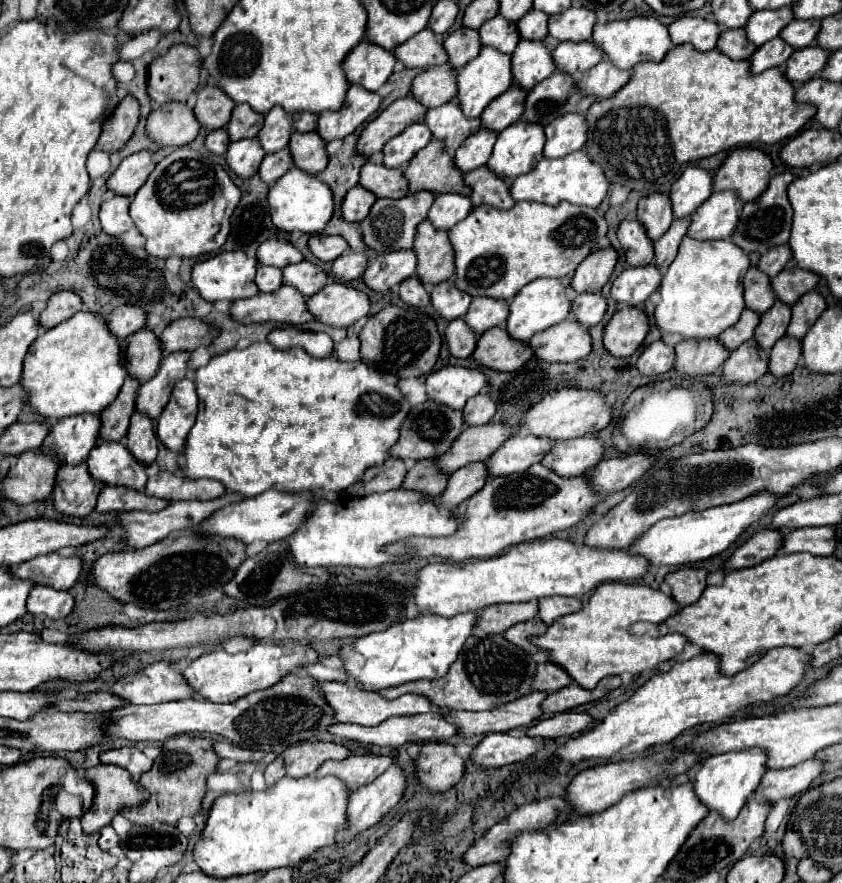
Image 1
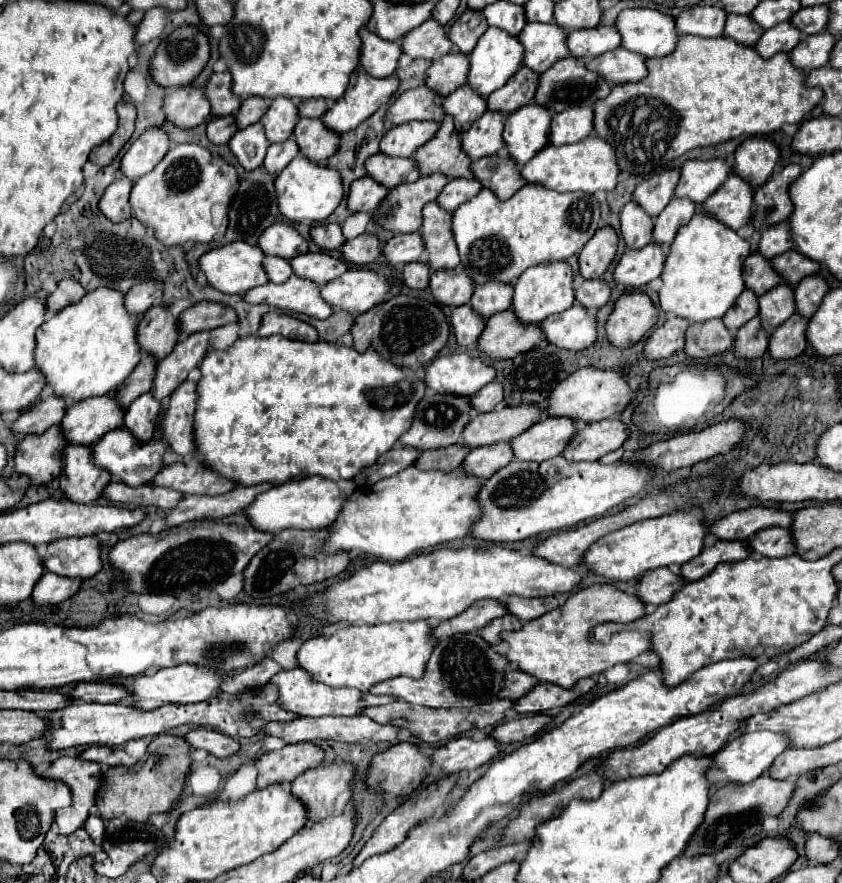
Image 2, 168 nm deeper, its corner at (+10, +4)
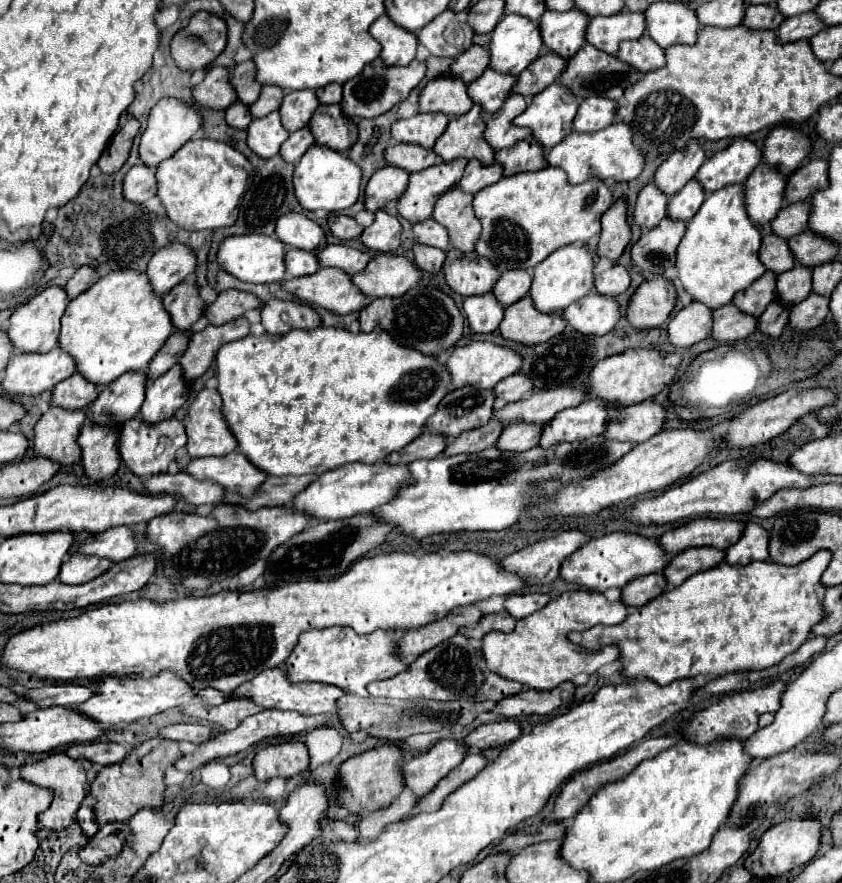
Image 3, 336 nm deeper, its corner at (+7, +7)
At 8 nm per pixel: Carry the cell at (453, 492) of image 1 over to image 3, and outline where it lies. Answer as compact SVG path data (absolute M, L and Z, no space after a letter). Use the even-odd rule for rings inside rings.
M511 423L505 427L503 435L497 441L497 447L503 451L525 451L537 445L541 439L543 425L537 423Z

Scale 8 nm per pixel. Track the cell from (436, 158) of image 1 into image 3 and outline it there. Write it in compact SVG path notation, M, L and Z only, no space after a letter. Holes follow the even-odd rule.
M473 105L473 109L465 115L453 117L447 125L447 131L437 139L435 153L443 157L443 161L451 161L457 157L479 159L483 165L495 163L495 149L485 141L485 119L481 113L481 105Z

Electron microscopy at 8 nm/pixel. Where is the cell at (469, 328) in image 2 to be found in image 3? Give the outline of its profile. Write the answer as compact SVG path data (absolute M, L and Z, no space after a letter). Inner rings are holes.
M487 293L487 295L465 297L463 311L475 333L493 333L503 319L505 307L499 305L495 295Z

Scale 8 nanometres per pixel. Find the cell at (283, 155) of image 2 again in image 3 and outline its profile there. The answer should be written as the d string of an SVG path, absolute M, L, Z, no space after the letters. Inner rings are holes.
M303 127L289 135L289 139L281 145L279 155L289 163L297 163L311 145L315 145L315 137L307 127Z

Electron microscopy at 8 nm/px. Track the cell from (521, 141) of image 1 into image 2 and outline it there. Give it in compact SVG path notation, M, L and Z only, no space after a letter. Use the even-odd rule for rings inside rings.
M522 106L512 112L504 122L504 142L510 156L518 168L522 168L534 154L538 154L548 144L552 114L542 106Z

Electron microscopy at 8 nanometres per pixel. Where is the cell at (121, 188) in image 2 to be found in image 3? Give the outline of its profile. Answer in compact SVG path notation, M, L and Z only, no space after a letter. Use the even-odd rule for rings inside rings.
M137 163L123 181L123 195L131 203L145 203L147 199L155 197L157 193L157 179L155 179L155 169Z

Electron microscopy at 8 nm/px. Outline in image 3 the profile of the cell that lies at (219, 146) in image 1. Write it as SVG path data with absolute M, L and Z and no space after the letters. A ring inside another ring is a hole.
M235 101L233 105L227 107L227 125L233 129L247 129L249 123L253 121L251 113L249 113L249 105Z

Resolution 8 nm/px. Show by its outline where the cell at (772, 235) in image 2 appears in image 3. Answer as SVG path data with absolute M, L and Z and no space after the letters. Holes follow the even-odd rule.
M801 201L801 203L791 203L785 205L779 215L773 219L773 233L789 239L793 235L799 235L807 229L807 221L809 221L809 213L811 213L811 201Z

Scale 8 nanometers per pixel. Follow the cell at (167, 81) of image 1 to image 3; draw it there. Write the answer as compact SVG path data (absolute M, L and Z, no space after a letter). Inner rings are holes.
M207 11L195 13L173 37L171 57L183 71L207 69L227 45L227 23Z

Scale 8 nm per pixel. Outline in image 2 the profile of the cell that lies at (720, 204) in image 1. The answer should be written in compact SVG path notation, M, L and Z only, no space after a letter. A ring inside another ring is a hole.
M730 174L726 178L726 184L722 184L718 192L714 192L704 204L700 204L698 210L714 216L732 230L740 230L750 222L752 192L754 190L740 176Z

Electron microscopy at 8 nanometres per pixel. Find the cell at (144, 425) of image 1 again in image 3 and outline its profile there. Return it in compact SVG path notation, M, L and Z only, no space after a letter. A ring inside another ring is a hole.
M177 363L165 375L149 381L147 395L141 405L141 419L147 423L159 423L169 419L179 407L185 405L189 395L189 383L183 369Z

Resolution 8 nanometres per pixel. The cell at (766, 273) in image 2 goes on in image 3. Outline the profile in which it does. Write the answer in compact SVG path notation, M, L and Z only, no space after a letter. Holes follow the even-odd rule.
M775 233L763 237L759 259L763 261L763 265L769 271L773 271L777 275L787 271L787 269L793 269L793 265L795 265L795 257L787 245L787 239L777 237Z

